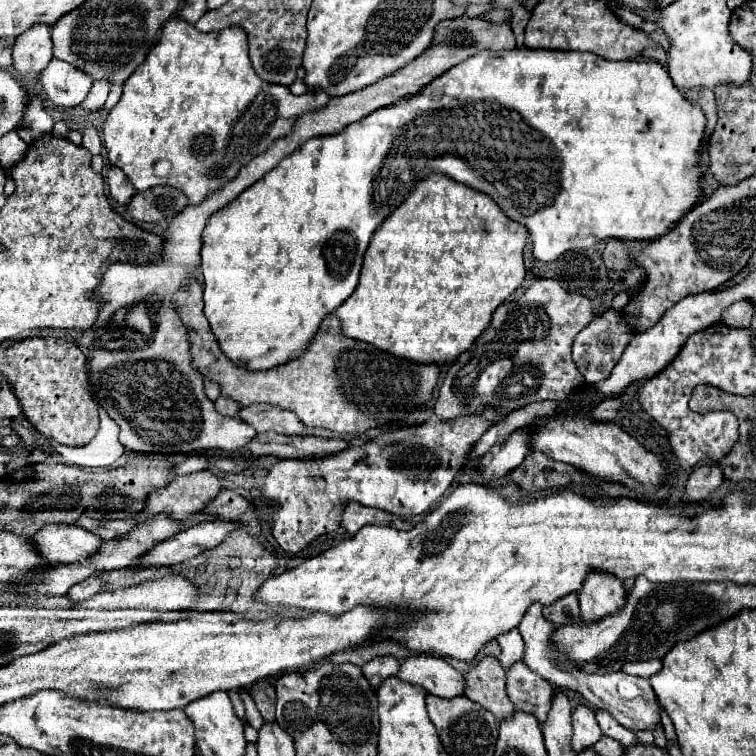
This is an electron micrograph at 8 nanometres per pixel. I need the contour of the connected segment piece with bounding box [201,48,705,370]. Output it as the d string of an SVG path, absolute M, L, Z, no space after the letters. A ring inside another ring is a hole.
M515 48L509 52L479 52L477 56L467 58L465 62L453 66L437 80L429 82L417 96L409 96L393 104L391 108L379 108L365 116L357 124L349 124L335 136L317 136L307 140L291 156L283 158L273 170L269 170L261 180L251 184L241 192L231 204L221 208L207 224L203 232L203 250L201 250L201 274L205 280L205 316L215 332L221 350L235 362L259 370L283 364L303 352L307 342L317 332L325 314L333 312L341 302L345 302L357 286L363 254L369 246L375 230L387 220L387 216L407 198L407 194L431 174L445 174L469 188L487 194L493 198L499 208L515 222L523 224L531 232L533 256L541 262L553 262L567 250L591 248L603 238L625 238L625 240L651 240L663 236L691 206L695 206L701 194L701 170L697 160L697 146L703 138L705 116L701 108L689 104L683 94L673 84L667 68L655 60L601 60L601 56L583 54L583 52L559 52L559 50L531 50ZM515 112L521 116L523 124L515 126Z

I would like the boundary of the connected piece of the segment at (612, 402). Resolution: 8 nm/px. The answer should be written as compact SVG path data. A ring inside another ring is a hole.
M613 396L609 400L605 398L597 404L597 408L593 410L591 416L593 416L593 420L599 420L599 422L611 422L617 416L619 408L621 408L621 396Z

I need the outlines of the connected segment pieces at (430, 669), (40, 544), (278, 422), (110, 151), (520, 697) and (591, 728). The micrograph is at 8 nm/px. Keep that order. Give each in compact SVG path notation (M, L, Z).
M411 656L399 664L397 678L407 684L417 684L429 694L455 698L463 694L463 674L437 656Z
M47 524L31 540L53 564L89 560L89 556L95 556L97 548L103 544L99 536L93 536L93 532L73 524Z
M253 404L253 406L245 406L241 408L239 418L247 424L251 424L257 432L279 432L279 434L287 434L287 436L305 436L307 434L307 426L301 424L301 420L297 420L297 416L289 410L281 410L277 406L271 404Z
M179 16L167 20L155 48L149 52L141 68L137 68L137 72L123 84L123 96L105 118L103 126L103 144L109 162L131 178L137 192L163 184L181 190L189 204L197 206L231 182L239 168L265 152L273 140L289 134L299 116L325 108L325 104L333 100L325 90L311 90L303 96L295 96L289 88L261 80L257 72L253 72L247 46L249 40L245 28L197 32L193 24Z
M515 662L507 670L507 694L517 710L531 712L539 722L543 722L551 708L553 686L531 672L525 662Z
M579 704L573 710L573 750L581 752L593 746L601 738L601 730L595 718L595 710Z

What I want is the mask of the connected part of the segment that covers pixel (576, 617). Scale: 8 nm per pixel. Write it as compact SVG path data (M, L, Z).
M571 592L569 596L563 596L561 600L555 600L553 604L545 606L543 614L545 614L545 618L549 618L557 626L583 622L583 618L579 614L579 602L577 602L577 594L575 592Z

